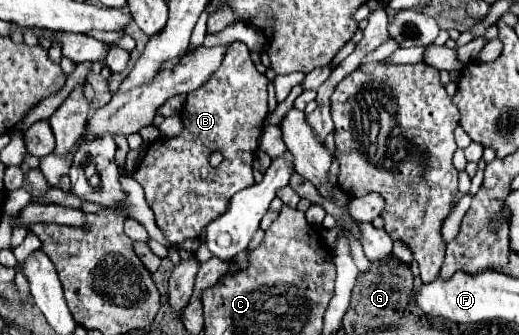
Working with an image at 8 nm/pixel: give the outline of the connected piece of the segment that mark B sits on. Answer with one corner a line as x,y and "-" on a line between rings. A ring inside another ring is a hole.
242,43
228,45
218,71
194,93
188,95
180,113
184,131
178,137
150,143
132,179
144,189
146,201
156,215
156,225
172,243
198,239
208,223
226,213
234,193
254,185
252,159
262,135
262,123
268,111
268,79
254,69
250,51
-
218,149
224,155
222,165
210,167
208,155

